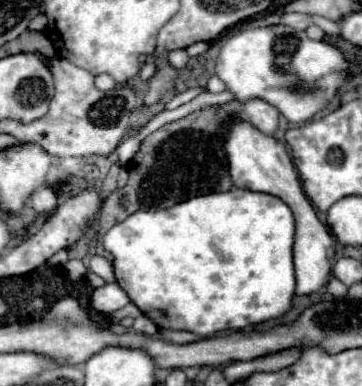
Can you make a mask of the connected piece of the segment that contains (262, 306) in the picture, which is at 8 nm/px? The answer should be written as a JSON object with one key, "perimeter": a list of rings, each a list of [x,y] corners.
{"perimeter":[[[235,188],[197,196],[167,210],[137,210],[105,234],[103,246],[115,256],[117,284],[157,328],[187,330],[209,338],[217,332],[243,330],[245,326],[275,320],[289,312],[295,298],[293,234],[293,214],[283,200]]]}

